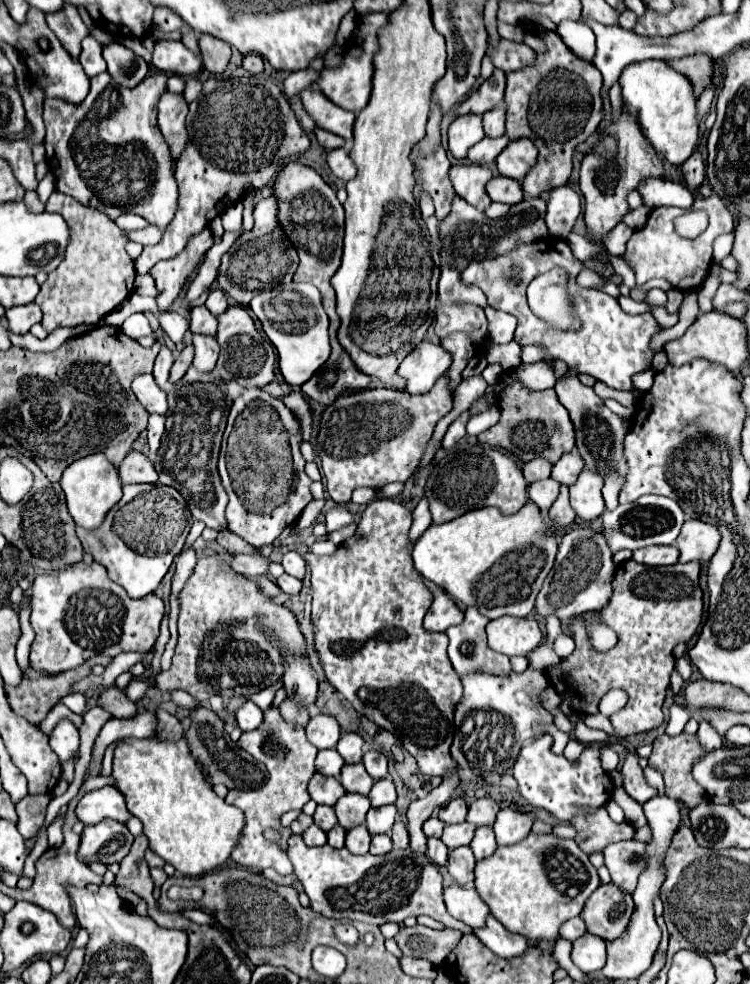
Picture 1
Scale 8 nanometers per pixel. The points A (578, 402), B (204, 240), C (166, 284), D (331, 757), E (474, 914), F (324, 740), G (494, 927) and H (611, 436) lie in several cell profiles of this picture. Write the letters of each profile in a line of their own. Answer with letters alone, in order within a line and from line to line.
A H
B C
D
E
F
G

